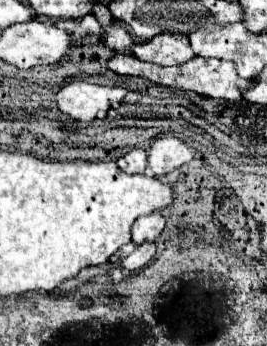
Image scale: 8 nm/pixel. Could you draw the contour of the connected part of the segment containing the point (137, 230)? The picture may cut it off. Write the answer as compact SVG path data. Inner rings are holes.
M160 213L144 215L132 225L132 241L136 245L146 243L146 241L156 241L162 229L164 229L164 217Z

